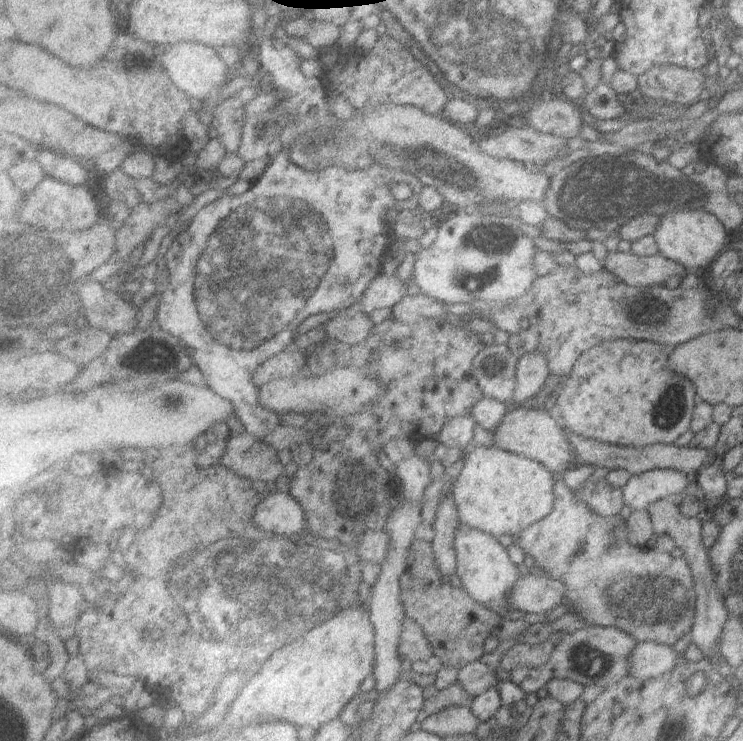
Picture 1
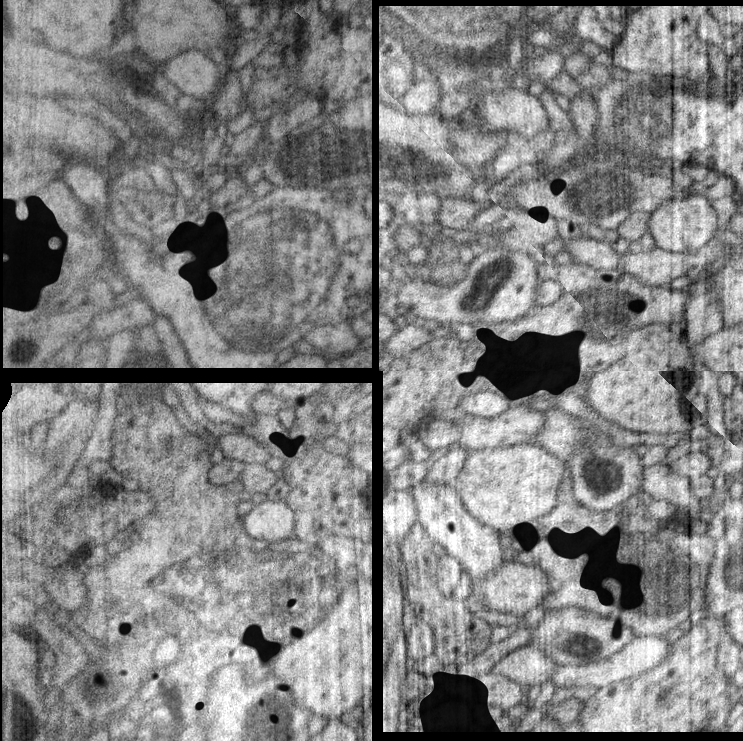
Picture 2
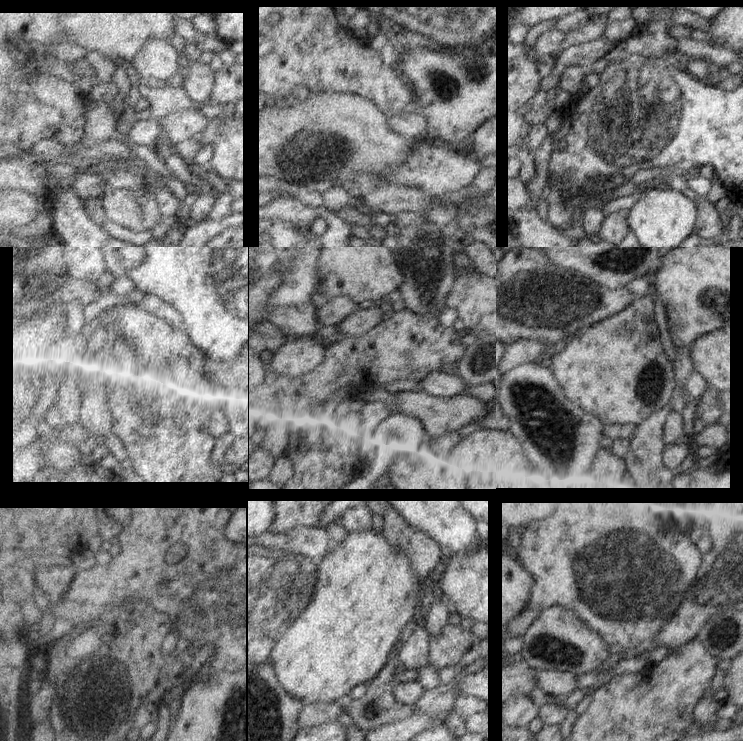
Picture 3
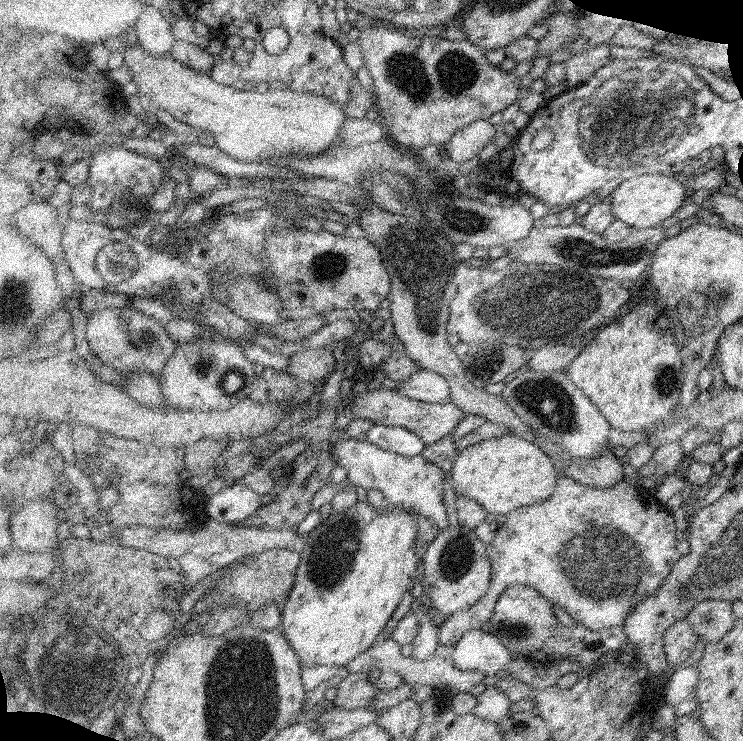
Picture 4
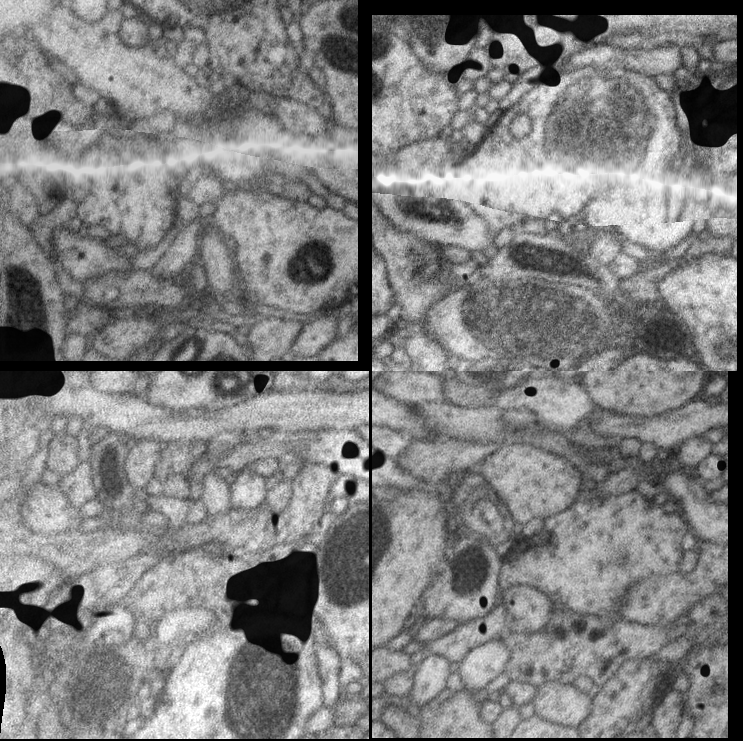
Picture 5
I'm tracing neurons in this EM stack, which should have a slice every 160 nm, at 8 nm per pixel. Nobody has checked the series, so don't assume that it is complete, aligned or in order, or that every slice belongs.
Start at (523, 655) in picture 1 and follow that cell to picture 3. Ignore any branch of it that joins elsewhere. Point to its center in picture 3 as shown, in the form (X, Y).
(515, 679)

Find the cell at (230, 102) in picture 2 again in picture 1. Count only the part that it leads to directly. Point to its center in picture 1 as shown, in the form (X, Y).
(227, 120)

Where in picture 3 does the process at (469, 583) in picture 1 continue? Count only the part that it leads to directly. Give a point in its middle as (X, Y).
(435, 484)

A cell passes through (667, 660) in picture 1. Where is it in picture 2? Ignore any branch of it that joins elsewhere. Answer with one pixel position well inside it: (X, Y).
(644, 654)

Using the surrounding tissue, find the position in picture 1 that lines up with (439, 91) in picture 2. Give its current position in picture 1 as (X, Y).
(444, 106)

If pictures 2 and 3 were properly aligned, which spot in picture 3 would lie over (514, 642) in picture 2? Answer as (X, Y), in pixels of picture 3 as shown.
(525, 648)

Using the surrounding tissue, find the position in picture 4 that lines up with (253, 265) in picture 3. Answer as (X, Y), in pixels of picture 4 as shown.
(249, 266)

